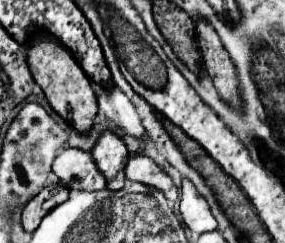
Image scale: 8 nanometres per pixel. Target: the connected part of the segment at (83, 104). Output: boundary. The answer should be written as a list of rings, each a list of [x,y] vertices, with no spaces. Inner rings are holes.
[[[49,35],[29,37],[31,39],[27,45],[29,71],[35,79],[35,83],[43,89],[53,111],[57,111],[75,129],[89,131],[93,125],[93,119],[97,115],[97,97],[95,97],[95,91],[91,89],[91,79],[83,73],[79,63],[59,41],[45,39],[45,37],[49,37]]]

